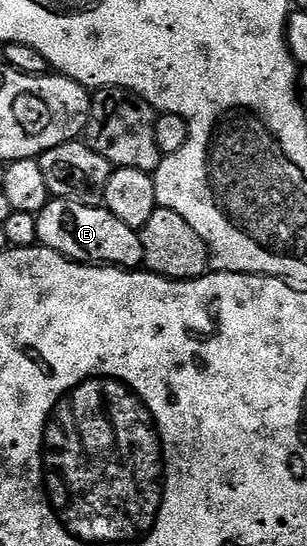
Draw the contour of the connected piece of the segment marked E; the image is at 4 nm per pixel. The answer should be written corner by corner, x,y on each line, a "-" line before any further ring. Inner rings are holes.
54,198
44,206
42,212
37,213
37,218
38,244
67,256
69,260
77,260
80,264
91,266
113,266
127,270
138,270
143,267
144,246
141,235
132,226
124,226
124,222
120,222
120,218
116,218
116,214
109,212
105,206
91,206

